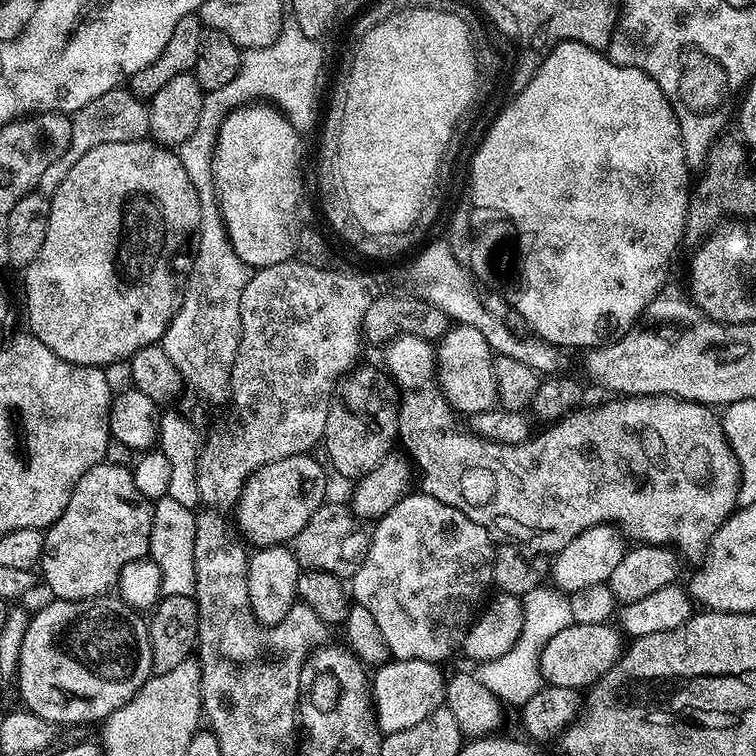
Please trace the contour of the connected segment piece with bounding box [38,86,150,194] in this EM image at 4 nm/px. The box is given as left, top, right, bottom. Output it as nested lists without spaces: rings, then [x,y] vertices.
[[[127,87],[111,88],[106,94],[86,102],[86,106],[82,106],[74,113],[70,146],[66,150],[66,154],[62,154],[62,158],[58,158],[58,162],[54,162],[43,172],[38,185],[39,191],[45,194],[56,192],[62,178],[66,178],[66,174],[70,174],[70,166],[74,166],[74,162],[78,162],[78,158],[82,158],[82,154],[86,154],[86,150],[106,142],[147,140],[149,130],[150,118],[147,103],[141,97],[135,96]]]

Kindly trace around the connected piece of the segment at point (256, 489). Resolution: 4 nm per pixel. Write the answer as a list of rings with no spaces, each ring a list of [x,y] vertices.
[[[305,454],[302,456],[291,456],[290,458],[282,458],[281,460],[275,460],[274,462],[270,462],[266,466],[262,466],[261,468],[257,469],[252,476],[249,476],[248,480],[244,483],[244,489],[240,494],[240,499],[236,501],[234,505],[234,513],[236,512],[236,520],[234,516],[234,524],[240,527],[239,535],[243,537],[245,541],[249,545],[252,543],[252,546],[256,548],[270,548],[273,546],[284,546],[287,545],[289,542],[295,541],[296,535],[300,533],[302,530],[302,526],[306,526],[306,522],[310,522],[310,518],[312,517],[315,512],[320,508],[320,505],[325,503],[326,496],[324,496],[324,468],[325,465],[321,463],[319,464],[318,461],[315,460],[315,455],[312,454]]]

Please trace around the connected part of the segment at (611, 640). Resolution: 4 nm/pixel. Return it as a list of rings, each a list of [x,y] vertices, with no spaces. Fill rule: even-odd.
[[[573,623],[566,630],[558,630],[558,634],[546,642],[546,650],[542,650],[540,673],[544,675],[545,685],[591,689],[620,659],[620,636],[622,637],[621,629],[611,623],[592,626]]]

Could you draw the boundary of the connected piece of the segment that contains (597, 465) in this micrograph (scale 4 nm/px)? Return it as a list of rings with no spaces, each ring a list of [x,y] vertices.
[[[400,336],[397,340],[391,341],[391,343],[389,343],[387,347],[383,349],[383,352],[383,367],[387,370],[392,380],[395,381],[396,387],[398,389],[398,403],[400,406],[400,427],[398,429],[398,432],[401,437],[408,436],[408,444],[410,447],[412,447],[413,454],[416,455],[416,460],[414,459],[414,462],[415,465],[418,467],[419,475],[420,472],[422,475],[424,475],[421,480],[419,477],[419,487],[423,489],[423,491],[427,493],[427,495],[438,498],[438,502],[446,502],[450,506],[454,506],[458,510],[462,510],[462,514],[466,514],[466,518],[470,518],[474,522],[478,522],[481,526],[483,526],[483,528],[487,528],[489,533],[495,534],[497,537],[499,537],[498,535],[504,536],[500,538],[503,538],[505,541],[508,542],[519,542],[521,545],[528,544],[529,549],[527,548],[527,551],[529,553],[555,554],[557,552],[561,552],[566,546],[566,542],[570,542],[574,538],[578,538],[578,534],[582,534],[582,530],[590,530],[591,528],[593,528],[594,526],[598,526],[599,524],[610,524],[619,529],[619,531],[623,533],[623,535],[627,537],[629,541],[635,542],[637,545],[650,544],[653,546],[667,546],[679,553],[679,555],[683,557],[683,559],[685,556],[685,558],[688,560],[696,560],[695,562],[700,562],[705,559],[706,553],[708,551],[708,545],[714,538],[714,534],[719,530],[719,528],[721,528],[721,526],[724,525],[729,516],[731,516],[738,507],[738,501],[740,499],[740,463],[736,461],[736,455],[734,454],[734,450],[730,446],[730,442],[728,441],[728,439],[726,438],[726,434],[724,433],[723,419],[721,419],[721,417],[717,415],[717,413],[715,416],[715,414],[712,413],[715,411],[713,411],[713,409],[707,404],[699,404],[698,402],[694,402],[693,400],[683,400],[682,398],[678,398],[677,396],[620,396],[619,398],[608,398],[612,400],[606,401],[605,404],[598,405],[597,408],[588,408],[589,406],[584,406],[575,412],[571,412],[570,415],[564,417],[563,420],[557,420],[551,426],[545,427],[548,429],[546,429],[545,432],[541,434],[541,436],[533,435],[531,438],[525,440],[523,444],[515,444],[514,446],[506,446],[505,444],[489,444],[487,440],[483,440],[482,437],[473,434],[471,431],[465,430],[465,432],[455,432],[454,429],[448,428],[451,426],[454,416],[449,409],[446,398],[440,392],[440,385],[436,383],[435,349],[433,348],[433,345],[429,343],[429,341],[418,338],[417,336]]]

